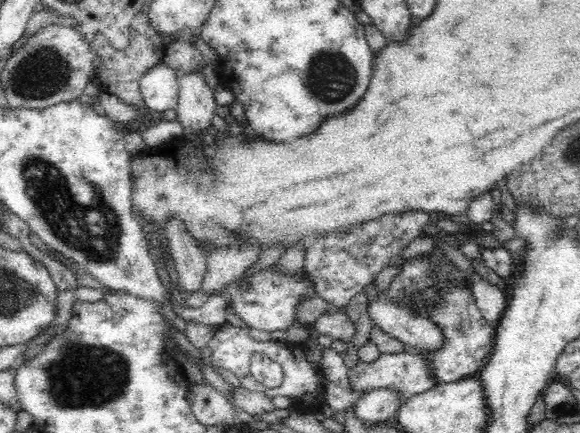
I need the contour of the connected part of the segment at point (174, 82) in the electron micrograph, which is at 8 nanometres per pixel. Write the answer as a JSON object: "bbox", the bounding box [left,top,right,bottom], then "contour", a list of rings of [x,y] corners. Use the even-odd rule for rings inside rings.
{"bbox":[139,63,179,112],"contour":[[[158,63],[147,70],[139,82],[143,102],[153,112],[174,110],[179,101],[177,71],[166,63]]]}

